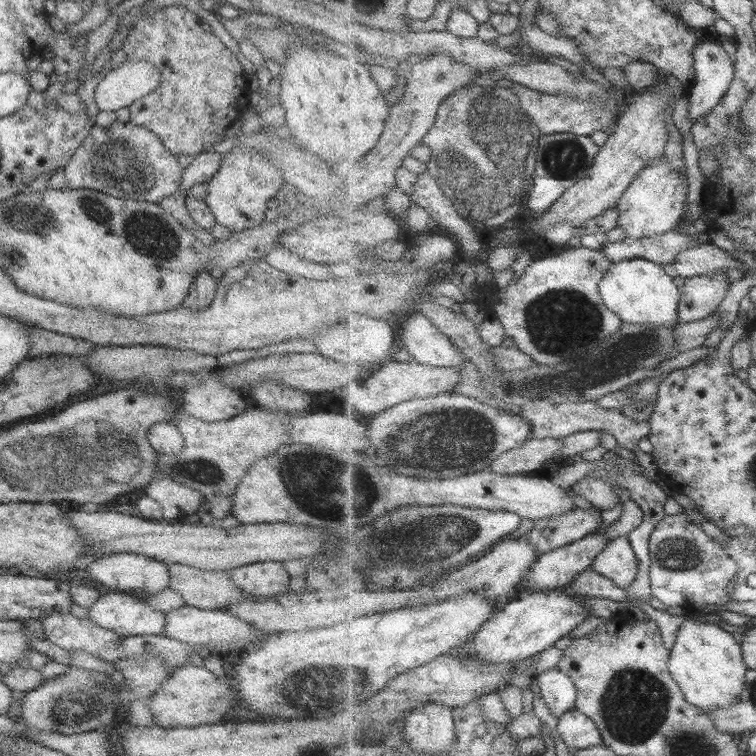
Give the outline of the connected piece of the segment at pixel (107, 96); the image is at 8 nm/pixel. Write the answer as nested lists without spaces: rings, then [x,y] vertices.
[[[126,60],[97,81],[92,99],[99,111],[119,110],[119,108],[128,107],[134,100],[149,96],[160,80],[161,75],[157,68],[151,66],[148,62]]]

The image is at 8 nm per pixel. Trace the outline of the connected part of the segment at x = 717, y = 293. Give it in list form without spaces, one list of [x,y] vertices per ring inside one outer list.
[[[726,270],[686,279],[681,288],[679,322],[700,321],[717,312],[730,283]]]

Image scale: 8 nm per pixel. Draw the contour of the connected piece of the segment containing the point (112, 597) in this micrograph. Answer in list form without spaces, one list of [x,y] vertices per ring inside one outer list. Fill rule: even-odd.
[[[101,592],[98,599],[87,608],[88,619],[107,631],[118,632],[119,635],[161,635],[165,628],[165,612],[156,611],[147,603],[143,594],[130,594],[123,592]]]

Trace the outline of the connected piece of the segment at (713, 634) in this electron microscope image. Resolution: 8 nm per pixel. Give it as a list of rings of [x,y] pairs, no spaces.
[[[692,618],[685,620],[677,632],[669,668],[686,699],[706,712],[729,708],[737,702],[746,690],[750,669],[741,643],[731,637],[731,633],[715,624],[702,624]]]

